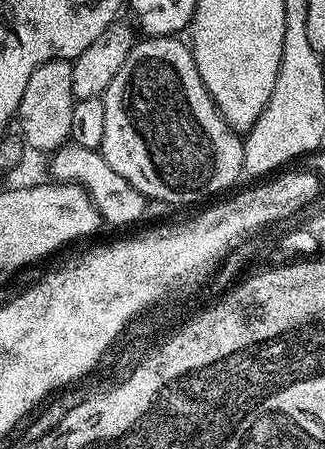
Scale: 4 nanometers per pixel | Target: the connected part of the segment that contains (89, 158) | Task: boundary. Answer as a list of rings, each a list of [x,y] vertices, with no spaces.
[[[67,143],[61,149],[55,150],[49,159],[51,159],[51,178],[54,181],[67,181],[86,190],[107,226],[134,225],[137,221],[143,220],[147,198],[140,191],[136,191],[136,187],[132,187],[128,179],[116,175],[116,171],[108,167],[99,150],[85,149],[79,145]]]

